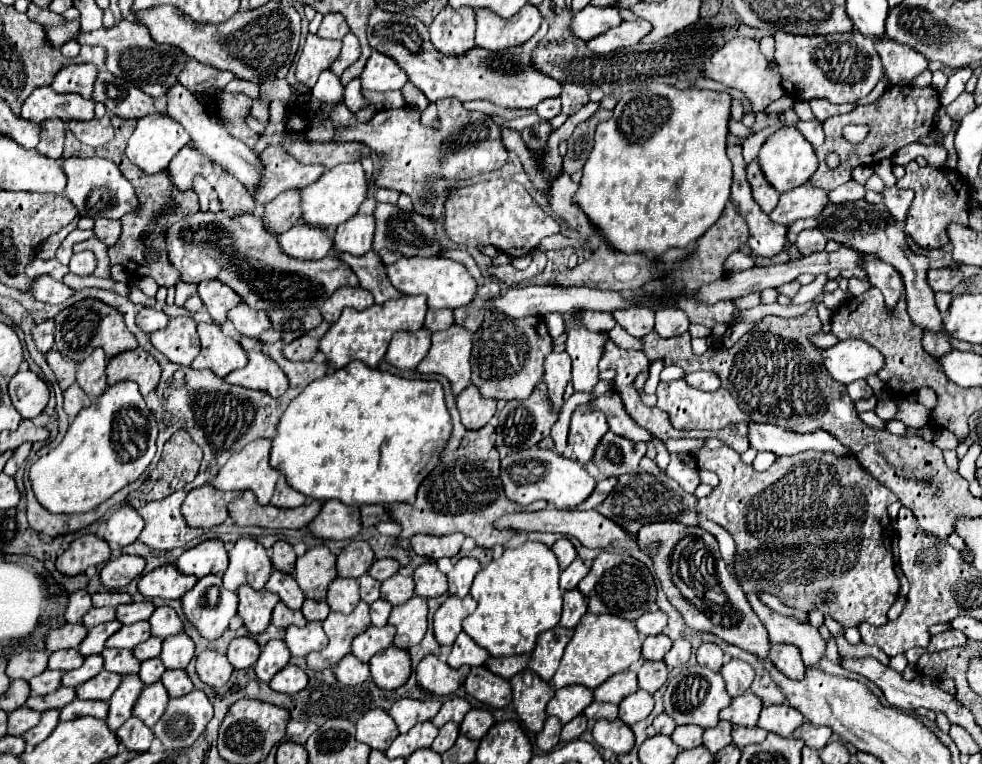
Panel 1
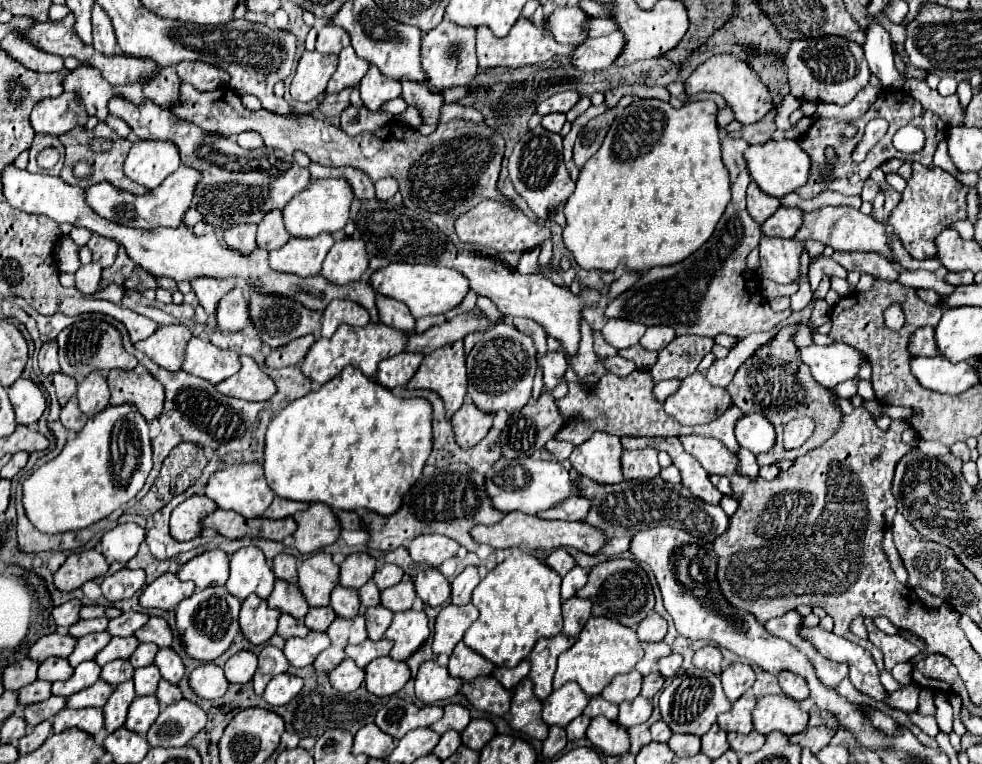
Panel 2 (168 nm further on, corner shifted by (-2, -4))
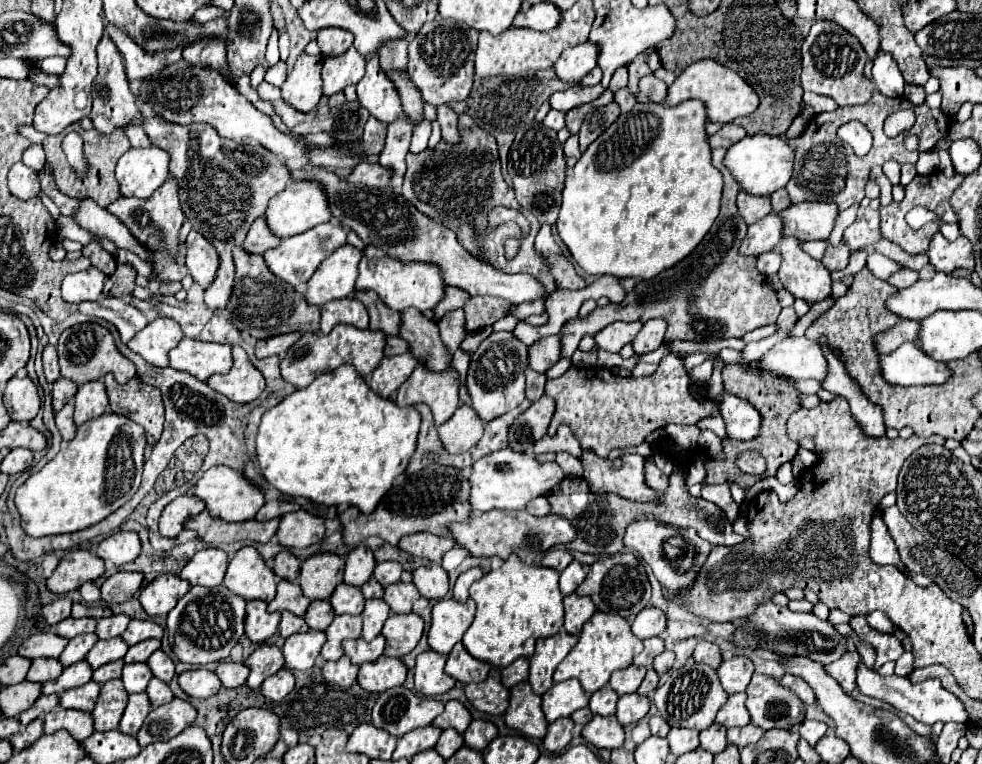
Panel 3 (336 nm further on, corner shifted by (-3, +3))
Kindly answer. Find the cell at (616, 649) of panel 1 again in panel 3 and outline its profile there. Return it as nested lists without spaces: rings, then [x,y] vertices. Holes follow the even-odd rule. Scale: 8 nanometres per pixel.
[[[596,611],[590,621],[586,621],[586,625],[582,627],[580,639],[574,645],[574,649],[566,655],[566,659],[558,665],[556,673],[554,673],[554,681],[564,681],[564,679],[578,679],[584,687],[584,691],[588,695],[592,695],[594,691],[602,689],[612,671],[616,669],[624,669],[628,665],[632,665],[632,659],[642,651],[642,641],[630,631],[630,623],[624,617],[618,615],[610,615],[610,613],[600,613]]]

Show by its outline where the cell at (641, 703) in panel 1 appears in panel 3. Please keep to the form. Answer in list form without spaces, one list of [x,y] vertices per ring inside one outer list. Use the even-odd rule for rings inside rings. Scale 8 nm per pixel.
[[[638,693],[632,695],[622,695],[618,699],[618,707],[616,707],[616,719],[620,725],[630,725],[630,723],[638,723],[640,719],[644,719],[644,715],[648,713],[648,697],[642,697]]]

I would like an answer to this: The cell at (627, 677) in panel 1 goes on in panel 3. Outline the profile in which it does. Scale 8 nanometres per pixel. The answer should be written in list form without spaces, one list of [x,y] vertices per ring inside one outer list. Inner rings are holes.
[[[630,665],[626,669],[620,669],[620,671],[614,671],[612,677],[610,677],[610,687],[618,693],[618,695],[628,695],[628,693],[634,693],[642,679],[646,675],[646,667],[638,667],[638,665]]]

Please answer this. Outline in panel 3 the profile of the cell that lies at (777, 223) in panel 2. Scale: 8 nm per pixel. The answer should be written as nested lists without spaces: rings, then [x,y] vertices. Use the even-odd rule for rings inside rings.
[[[776,213],[752,223],[748,227],[746,239],[740,245],[740,253],[746,257],[758,257],[766,251],[772,251],[782,239],[782,219]]]

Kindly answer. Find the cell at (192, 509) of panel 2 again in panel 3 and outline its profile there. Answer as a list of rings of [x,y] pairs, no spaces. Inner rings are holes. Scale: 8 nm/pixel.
[[[192,493],[174,499],[164,507],[160,515],[160,533],[164,537],[176,537],[182,531],[182,523],[188,517],[198,515],[202,509],[204,509],[204,503]]]

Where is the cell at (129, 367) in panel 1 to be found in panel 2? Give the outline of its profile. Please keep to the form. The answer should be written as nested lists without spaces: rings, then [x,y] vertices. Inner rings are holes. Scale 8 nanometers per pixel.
[[[139,364],[129,372],[121,372],[119,368],[111,370],[107,374],[107,382],[111,390],[111,404],[131,402],[137,406],[147,422],[161,414],[165,390],[145,366]]]

